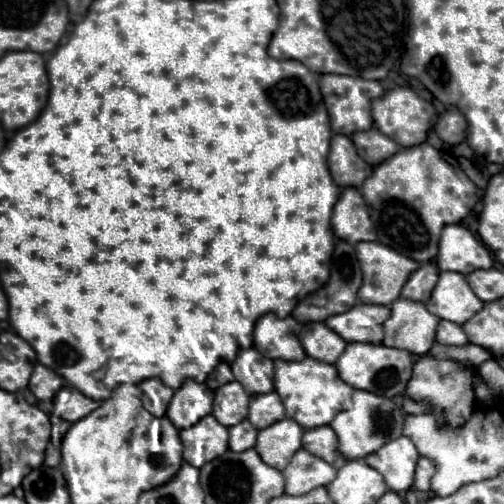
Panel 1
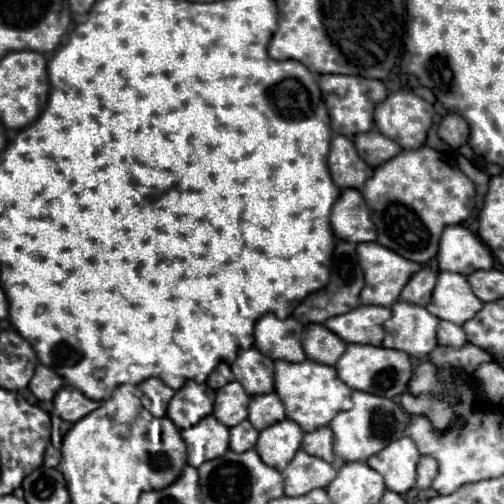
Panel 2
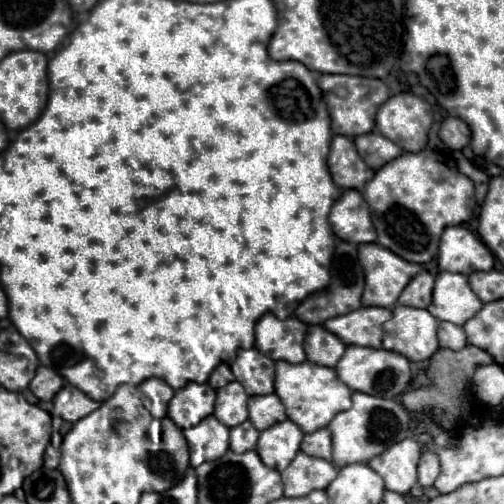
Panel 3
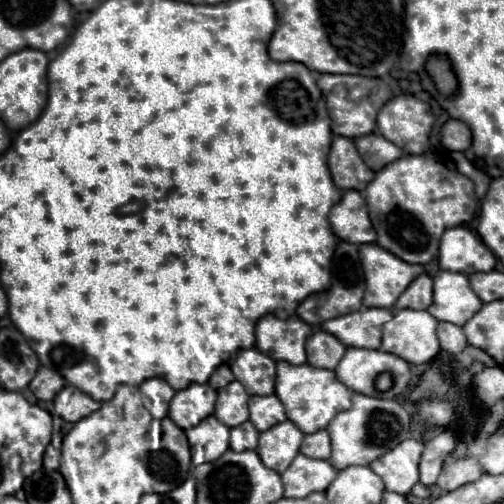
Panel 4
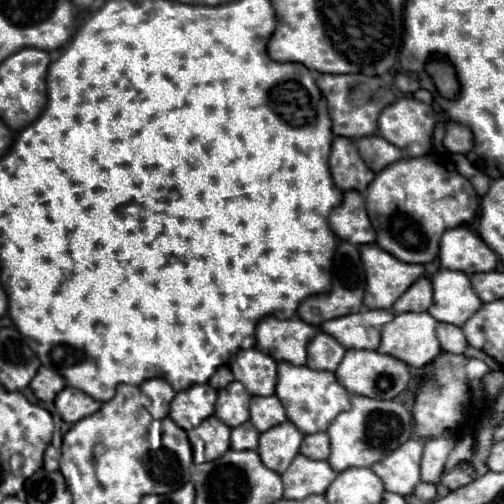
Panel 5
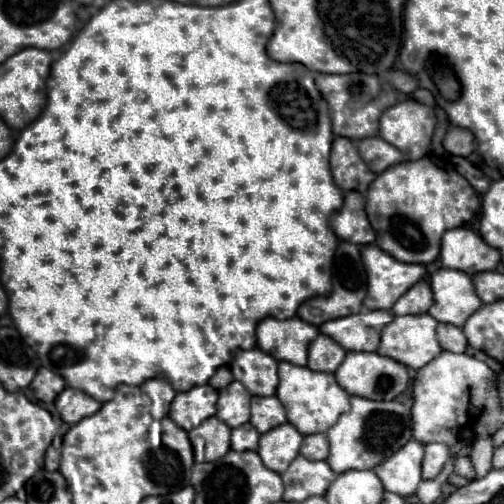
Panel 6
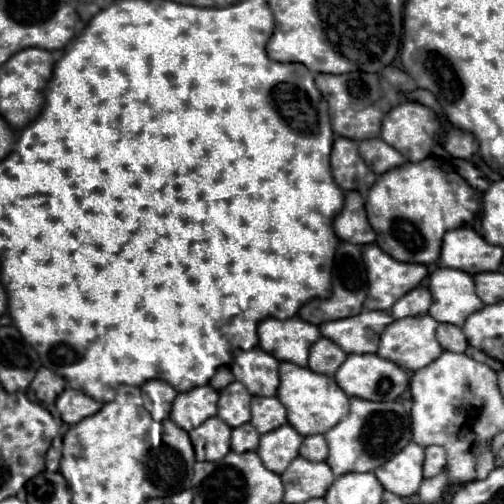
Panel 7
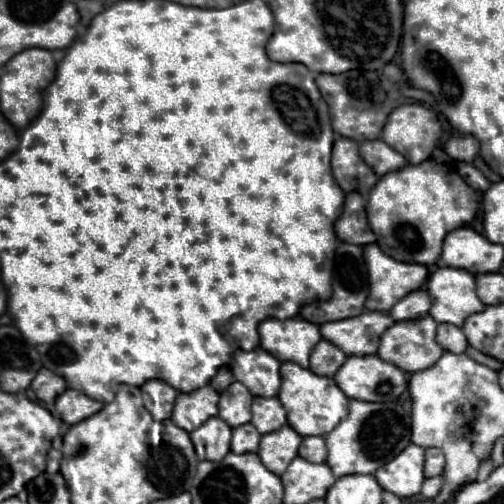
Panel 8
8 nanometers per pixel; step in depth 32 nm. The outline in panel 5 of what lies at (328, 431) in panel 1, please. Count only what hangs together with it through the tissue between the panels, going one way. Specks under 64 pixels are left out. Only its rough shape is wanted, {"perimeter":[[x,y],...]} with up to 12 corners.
{"perimeter":[[326,432],[304,436],[300,454],[312,460],[330,456]]}

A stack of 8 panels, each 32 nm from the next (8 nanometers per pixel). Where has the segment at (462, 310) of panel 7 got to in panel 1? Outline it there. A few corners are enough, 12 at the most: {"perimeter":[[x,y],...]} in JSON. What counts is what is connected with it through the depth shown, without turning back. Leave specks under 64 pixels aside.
{"perimeter":[[440,272],[426,304],[464,324],[484,302],[458,272]]}

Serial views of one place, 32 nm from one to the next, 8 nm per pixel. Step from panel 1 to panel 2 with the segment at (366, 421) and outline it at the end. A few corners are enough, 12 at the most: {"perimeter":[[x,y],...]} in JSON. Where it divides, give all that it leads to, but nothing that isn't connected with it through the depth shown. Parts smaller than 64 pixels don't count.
{"perimeter":[[360,390],[330,424],[336,458],[368,460],[406,436],[408,414]]}

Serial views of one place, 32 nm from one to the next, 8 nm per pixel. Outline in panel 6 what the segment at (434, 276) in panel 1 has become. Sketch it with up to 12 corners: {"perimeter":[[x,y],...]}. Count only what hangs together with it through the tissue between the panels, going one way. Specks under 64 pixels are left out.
{"perimeter":[[420,280],[398,298],[394,316],[428,312],[432,288]]}

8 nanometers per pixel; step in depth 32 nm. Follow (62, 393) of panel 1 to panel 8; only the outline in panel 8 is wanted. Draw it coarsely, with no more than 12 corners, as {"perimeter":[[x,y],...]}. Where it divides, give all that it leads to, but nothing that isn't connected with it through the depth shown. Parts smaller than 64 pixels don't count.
{"perimeter":[[68,388],[56,410],[66,424],[96,414],[104,404]]}

